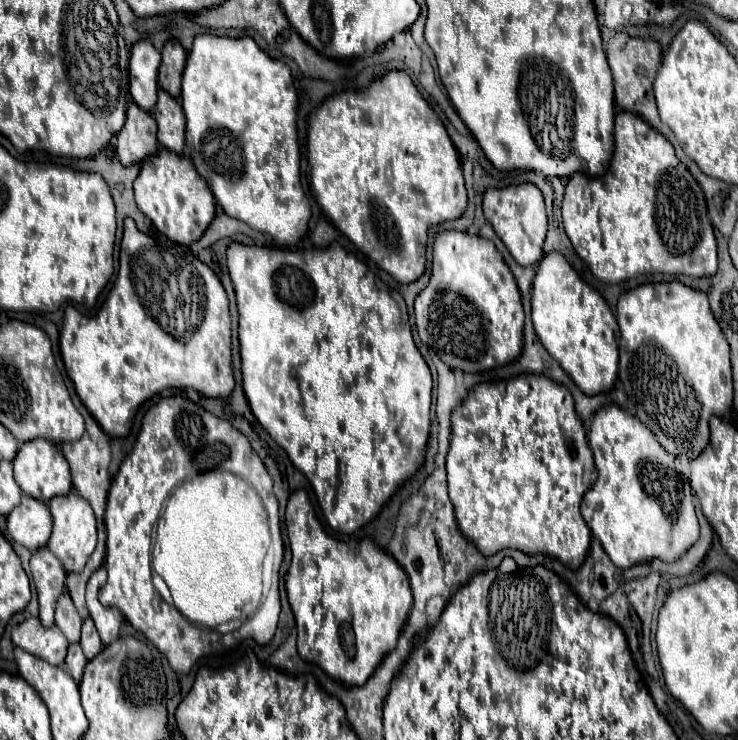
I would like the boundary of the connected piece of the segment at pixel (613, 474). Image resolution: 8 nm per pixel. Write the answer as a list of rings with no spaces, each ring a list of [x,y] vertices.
[[[616,404],[602,406],[594,414],[588,442],[598,478],[584,494],[582,516],[610,560],[626,570],[634,562],[650,562],[654,558],[674,562],[680,558],[698,540],[700,526],[690,486],[676,472],[674,456],[658,444],[638,418]]]

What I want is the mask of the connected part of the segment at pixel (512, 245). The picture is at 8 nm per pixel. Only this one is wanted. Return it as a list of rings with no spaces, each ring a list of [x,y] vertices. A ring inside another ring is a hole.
[[[518,184],[508,188],[488,188],[484,192],[484,216],[494,226],[500,240],[506,244],[514,260],[522,266],[532,266],[542,258],[548,218],[542,192],[534,184]]]

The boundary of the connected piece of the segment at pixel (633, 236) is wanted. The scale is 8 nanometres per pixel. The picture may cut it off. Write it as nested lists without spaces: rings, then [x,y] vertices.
[[[616,112],[614,123],[614,152],[610,170],[602,178],[592,178],[576,172],[568,178],[562,200],[564,230],[578,252],[590,266],[592,274],[602,282],[622,282],[638,274],[688,274],[712,276],[716,274],[716,240],[708,218],[702,188],[676,158],[674,148],[666,138],[638,114]]]

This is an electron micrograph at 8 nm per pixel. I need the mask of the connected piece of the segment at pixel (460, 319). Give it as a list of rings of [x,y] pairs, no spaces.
[[[442,230],[434,236],[432,274],[428,286],[416,296],[414,316],[422,344],[436,352],[448,368],[462,372],[492,370],[516,360],[522,352],[524,310],[518,286],[496,246],[482,236],[458,230]]]

